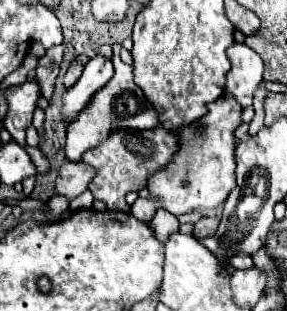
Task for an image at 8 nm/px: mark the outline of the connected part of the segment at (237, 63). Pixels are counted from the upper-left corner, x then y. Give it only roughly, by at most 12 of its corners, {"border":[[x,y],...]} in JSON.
{"border":[[249,46],[227,50],[227,90],[241,106],[253,102],[263,60]]}

